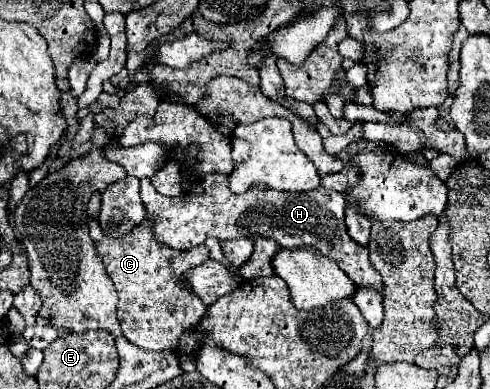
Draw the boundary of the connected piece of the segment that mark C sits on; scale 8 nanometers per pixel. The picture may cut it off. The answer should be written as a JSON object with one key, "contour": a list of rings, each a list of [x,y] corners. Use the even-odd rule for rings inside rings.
{"contour":[[[151,219],[143,221],[127,237],[119,241],[103,237],[95,243],[95,247],[119,295],[117,319],[121,323],[123,337],[127,337],[129,343],[143,347],[145,351],[177,351],[181,333],[197,325],[205,315],[205,305],[183,283],[183,273],[195,265],[205,263],[209,259],[209,249],[203,245],[189,251],[177,251],[155,243],[155,239],[151,239]]]}

